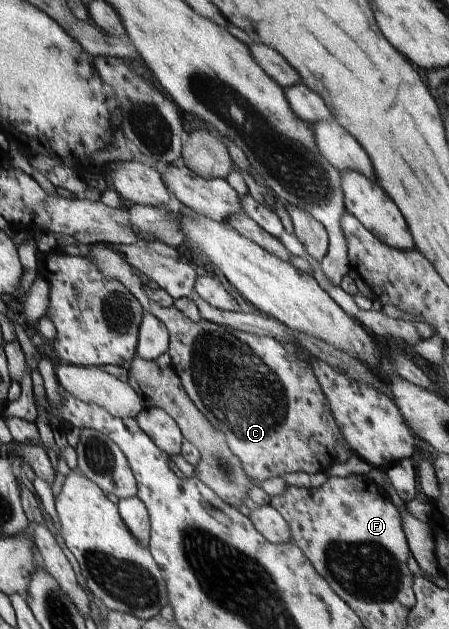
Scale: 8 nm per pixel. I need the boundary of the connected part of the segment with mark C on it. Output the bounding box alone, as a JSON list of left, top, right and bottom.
[88,244,348,484]

